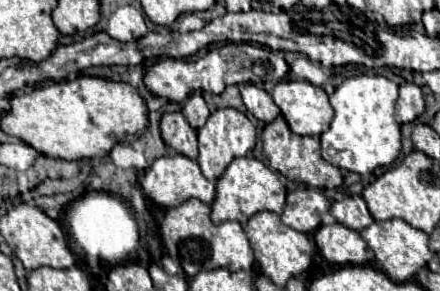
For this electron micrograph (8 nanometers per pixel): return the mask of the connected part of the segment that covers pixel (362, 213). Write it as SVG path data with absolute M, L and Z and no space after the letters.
M345 195L341 201L335 201L331 205L329 213L333 215L333 219L337 223L341 223L353 231L361 231L375 221L361 195Z

